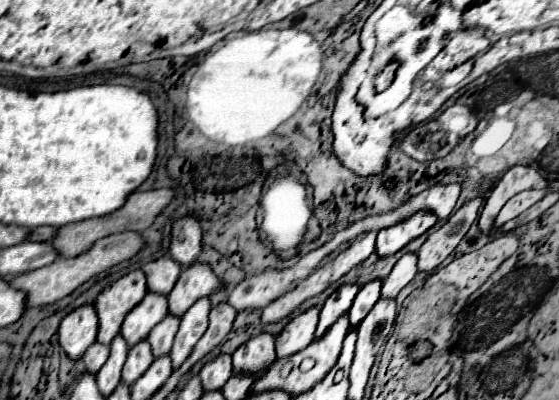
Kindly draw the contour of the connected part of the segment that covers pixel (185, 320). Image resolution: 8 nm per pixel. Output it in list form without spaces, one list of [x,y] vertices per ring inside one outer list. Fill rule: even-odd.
[[[197,299],[197,303],[193,303],[189,311],[185,311],[185,317],[181,317],[181,325],[179,325],[177,337],[173,339],[173,351],[171,351],[173,367],[179,367],[183,363],[183,359],[191,353],[193,345],[205,333],[209,325],[209,319],[207,319],[209,309],[211,309],[209,299]]]

